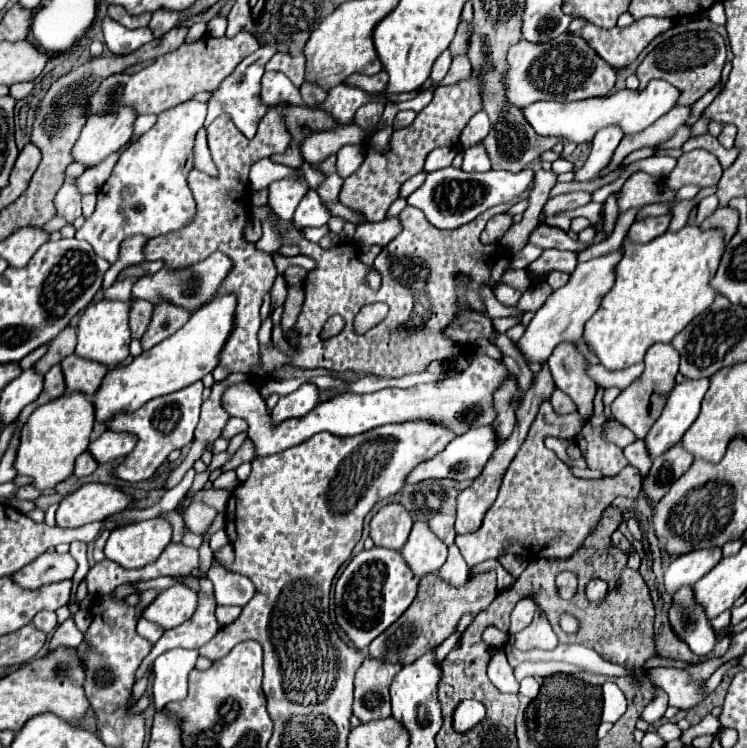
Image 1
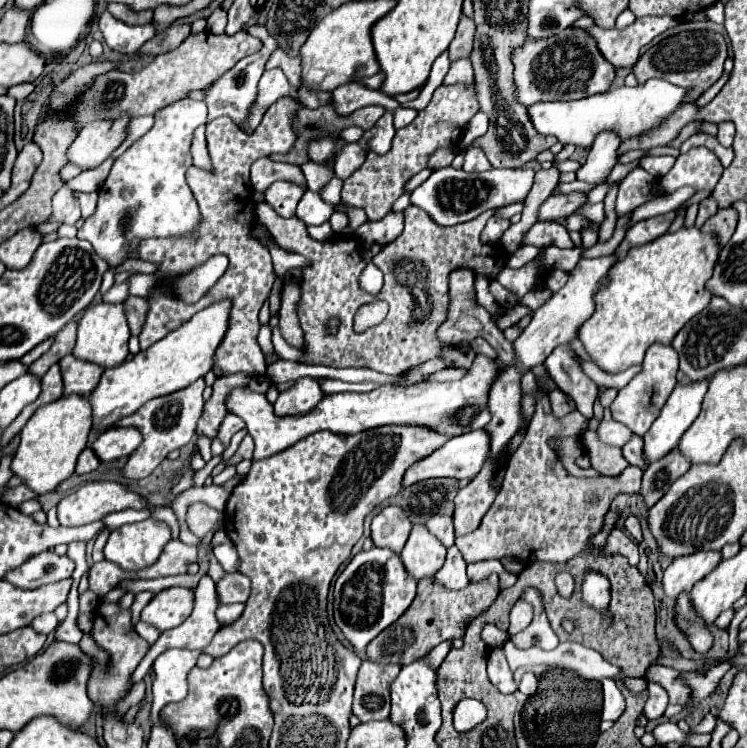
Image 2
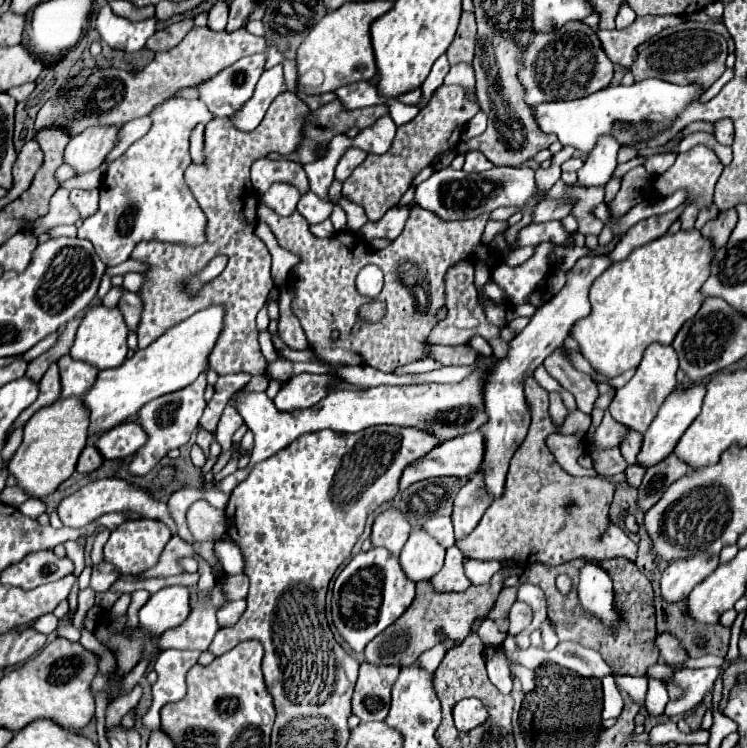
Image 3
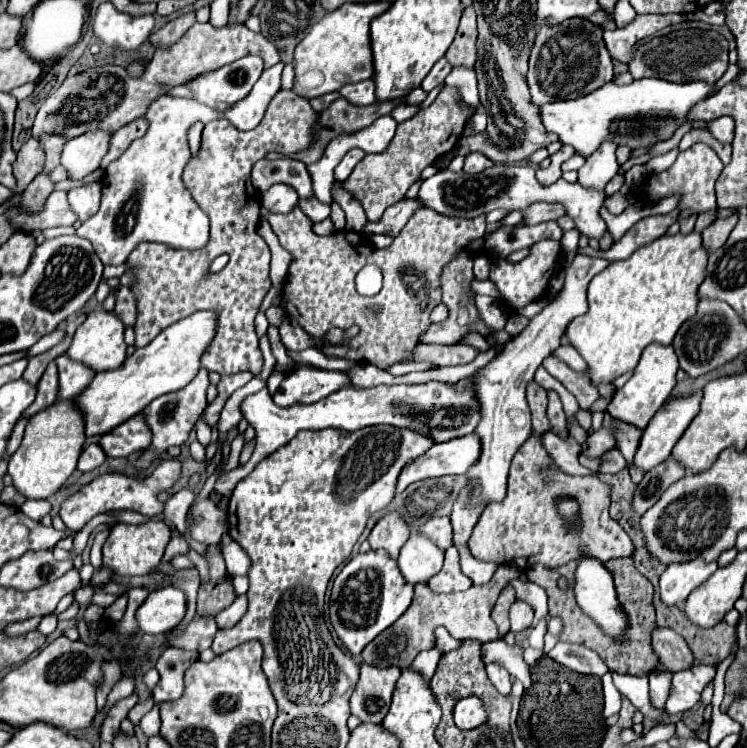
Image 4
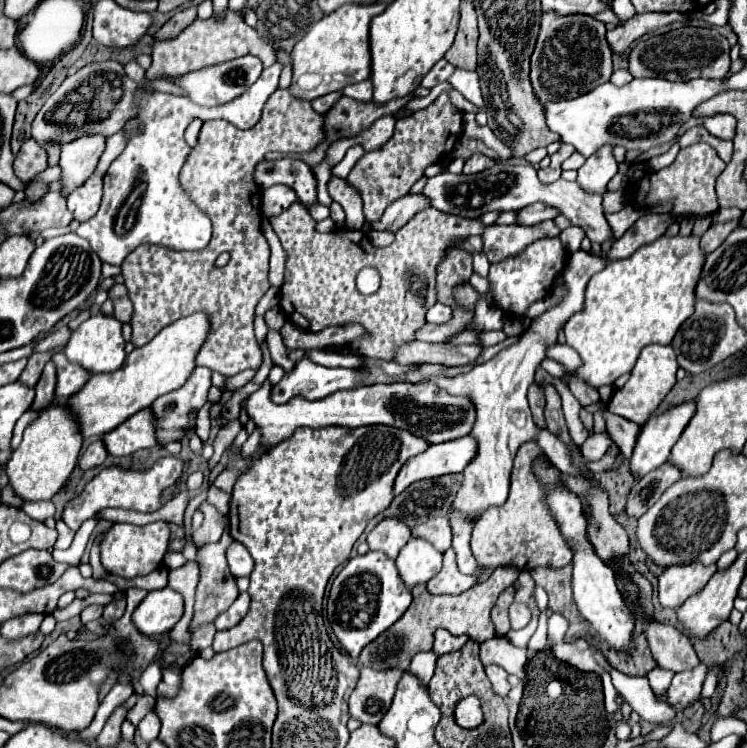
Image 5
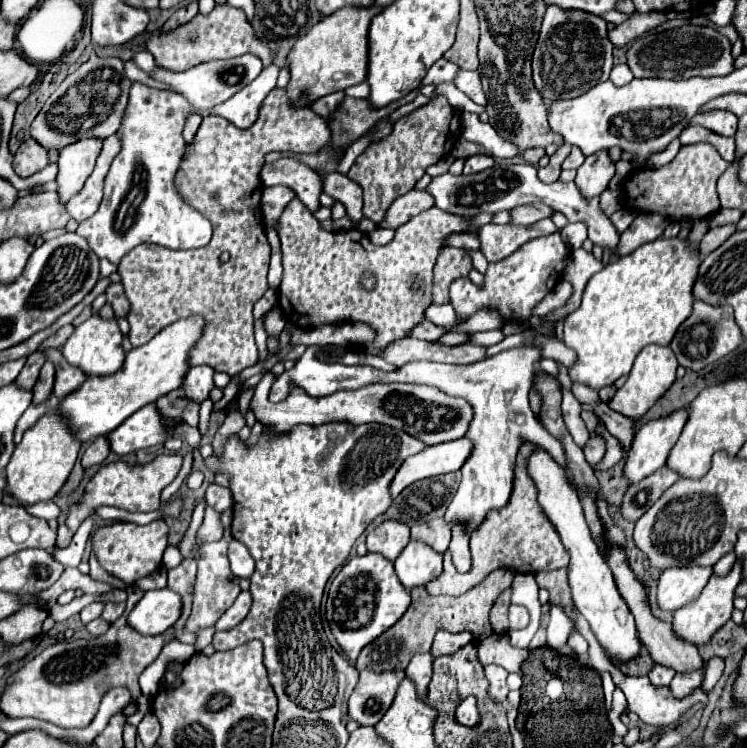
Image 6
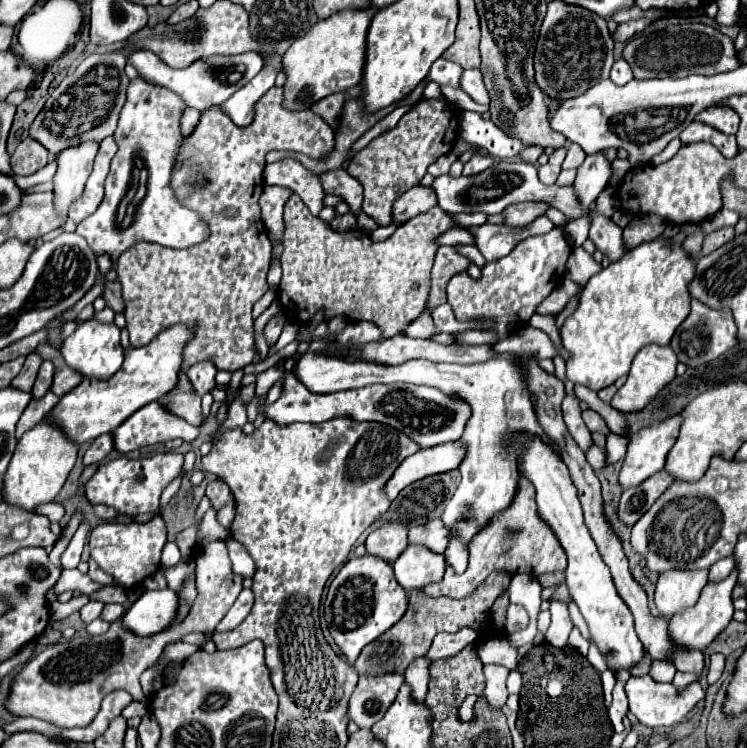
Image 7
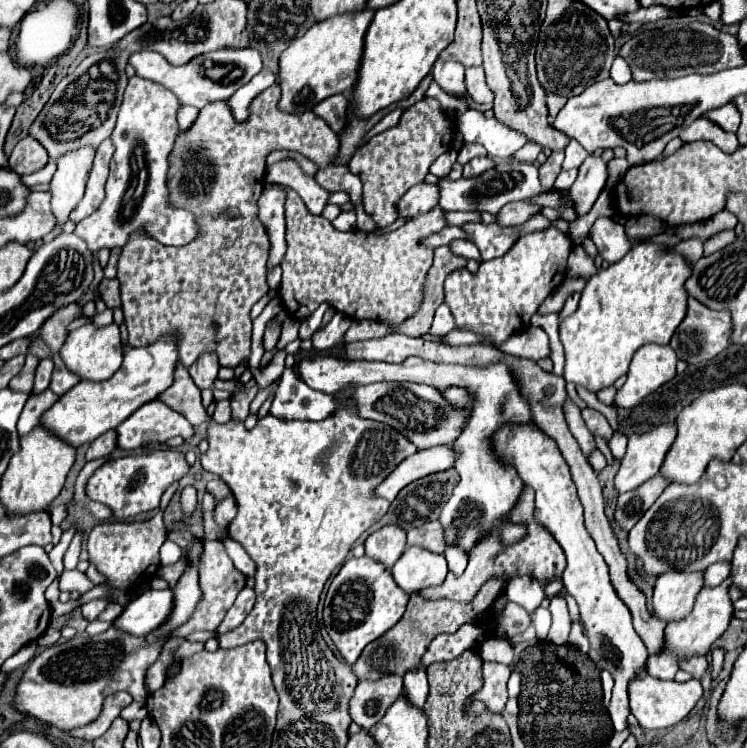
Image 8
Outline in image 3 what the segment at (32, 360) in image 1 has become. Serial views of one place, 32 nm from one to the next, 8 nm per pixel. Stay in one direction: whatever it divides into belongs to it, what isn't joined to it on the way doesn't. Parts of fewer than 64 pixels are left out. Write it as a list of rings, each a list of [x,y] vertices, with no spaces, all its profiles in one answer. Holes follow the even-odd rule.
[[[59,331],[54,332],[39,341],[36,345],[23,354],[22,359],[29,363],[34,360],[34,358],[37,358],[44,352],[48,351],[57,342],[59,334]]]

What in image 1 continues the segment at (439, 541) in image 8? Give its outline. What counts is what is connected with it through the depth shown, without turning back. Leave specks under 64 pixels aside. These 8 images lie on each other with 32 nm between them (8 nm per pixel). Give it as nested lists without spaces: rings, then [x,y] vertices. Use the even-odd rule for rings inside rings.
[[[434,514],[434,516],[428,520],[428,526],[430,526],[430,530],[432,530],[446,546],[452,546],[452,544],[454,544],[454,538],[456,538],[456,532],[454,532],[454,516]]]

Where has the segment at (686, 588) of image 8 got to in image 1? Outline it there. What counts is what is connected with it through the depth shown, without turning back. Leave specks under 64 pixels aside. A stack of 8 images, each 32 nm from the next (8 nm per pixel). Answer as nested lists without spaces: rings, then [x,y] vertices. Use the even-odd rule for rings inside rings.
[[[720,548],[696,550],[688,556],[678,556],[664,572],[664,586],[670,596],[674,596],[682,586],[694,586],[702,576],[706,576],[722,558]]]

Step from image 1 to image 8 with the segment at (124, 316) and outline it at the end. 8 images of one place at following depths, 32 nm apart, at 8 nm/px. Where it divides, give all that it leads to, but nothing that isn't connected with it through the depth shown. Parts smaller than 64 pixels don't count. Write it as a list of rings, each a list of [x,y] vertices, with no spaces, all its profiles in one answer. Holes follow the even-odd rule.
[[[92,324],[80,326],[78,330],[70,332],[64,346],[60,348],[60,358],[66,368],[76,374],[80,380],[102,382],[108,380],[122,364],[122,340],[118,324],[110,324],[104,328],[92,328]]]

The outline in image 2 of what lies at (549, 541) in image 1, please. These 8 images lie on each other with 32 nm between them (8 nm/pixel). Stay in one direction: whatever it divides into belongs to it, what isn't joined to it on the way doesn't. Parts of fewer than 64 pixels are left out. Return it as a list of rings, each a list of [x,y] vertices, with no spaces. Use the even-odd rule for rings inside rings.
[[[526,372],[522,376],[522,392],[530,394],[536,402],[534,416],[526,430],[526,436],[514,456],[508,462],[502,492],[496,496],[490,510],[484,514],[480,526],[464,536],[455,539],[455,545],[448,550],[446,562],[434,576],[434,582],[448,590],[462,590],[468,586],[464,572],[467,564],[490,560],[502,560],[504,556],[526,560],[526,562],[552,562],[562,564],[580,556],[582,552],[594,550],[592,538],[604,528],[604,518],[608,514],[610,502],[618,492],[638,492],[644,470],[638,466],[628,466],[620,478],[574,478],[568,476],[564,466],[556,460],[554,450],[548,446],[552,436],[580,434],[588,428],[588,418],[578,410],[570,412],[562,420],[556,420],[550,412],[548,394],[536,384],[536,376]]]

